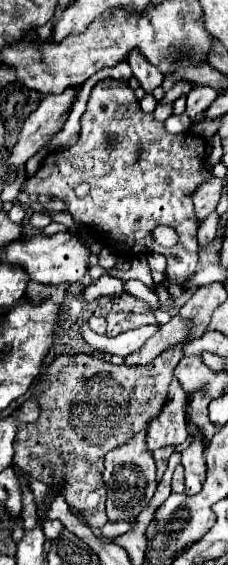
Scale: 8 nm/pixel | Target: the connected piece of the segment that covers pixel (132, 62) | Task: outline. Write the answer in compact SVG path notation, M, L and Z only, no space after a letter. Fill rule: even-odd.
M131 50L129 54L129 66L133 70L133 76L139 80L139 84L151 92L153 88L161 86L163 82L163 74L151 66L151 62L147 62L147 58L143 58L143 54L139 54L139 50Z

